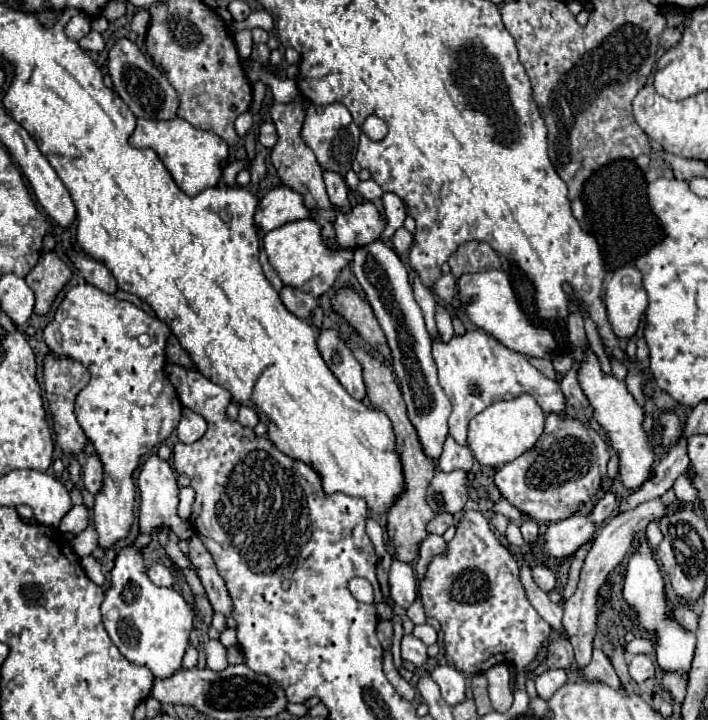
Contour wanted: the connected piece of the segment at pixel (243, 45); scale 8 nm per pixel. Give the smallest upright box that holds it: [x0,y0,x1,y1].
[235,30,253,58]

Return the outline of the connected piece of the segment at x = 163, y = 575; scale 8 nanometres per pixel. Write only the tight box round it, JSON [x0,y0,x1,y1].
[147,562,173,588]

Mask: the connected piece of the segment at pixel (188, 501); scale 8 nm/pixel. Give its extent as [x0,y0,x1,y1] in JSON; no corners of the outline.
[179,486,195,520]

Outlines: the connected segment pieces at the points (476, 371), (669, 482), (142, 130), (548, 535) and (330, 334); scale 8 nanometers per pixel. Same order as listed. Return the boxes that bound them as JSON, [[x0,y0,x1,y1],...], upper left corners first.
[[433,330,565,444],[619,440,689,512],[129,118,229,196],[545,492,617,558],[317,330,365,400]]

